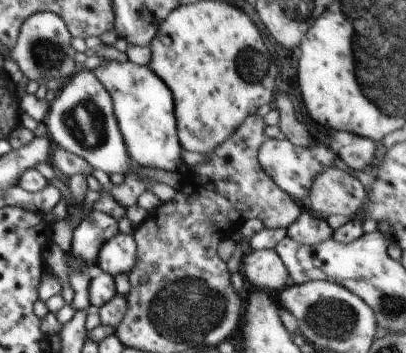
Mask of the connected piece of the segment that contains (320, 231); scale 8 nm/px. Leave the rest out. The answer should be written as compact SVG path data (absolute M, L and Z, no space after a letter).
M303 208L301 215L286 228L287 236L301 245L315 245L329 241L333 230L327 224L326 219L313 217L309 209Z

